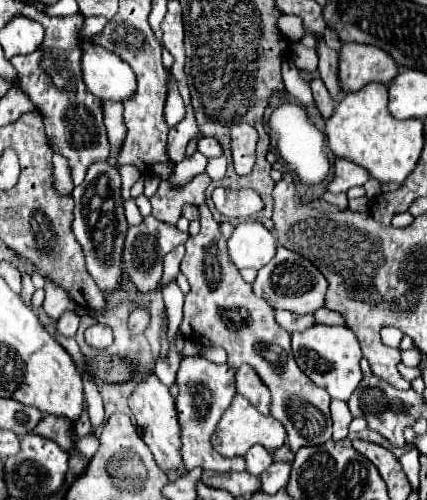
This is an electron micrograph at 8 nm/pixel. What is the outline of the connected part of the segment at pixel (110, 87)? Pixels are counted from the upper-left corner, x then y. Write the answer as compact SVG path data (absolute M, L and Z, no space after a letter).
M93 16L93 18L85 18L83 26L79 28L79 38L81 38L81 70L83 70L83 82L87 86L87 90L91 94L95 94L97 98L103 100L115 100L115 102L123 102L125 98L131 98L131 94L135 92L135 74L131 70L131 66L127 62L123 62L121 58L117 58L117 54L105 50L105 48L91 48L89 38L99 34L105 28L107 20Z

